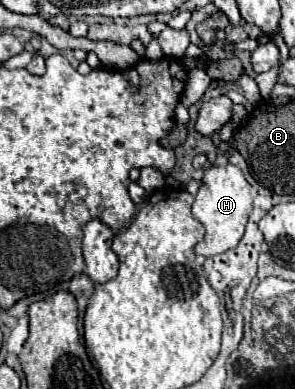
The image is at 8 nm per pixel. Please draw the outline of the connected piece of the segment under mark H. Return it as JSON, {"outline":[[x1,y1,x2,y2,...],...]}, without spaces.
{"outline":[[234,164,210,166,204,172,200,190,198,190,194,206,192,206,194,218,198,222,202,222,202,226,206,228,206,236,202,242,198,242,194,246,194,252,202,254,202,256,216,256,216,254,222,254,222,252,238,246,250,212,252,212,252,186,246,182,242,170,236,168]]}

